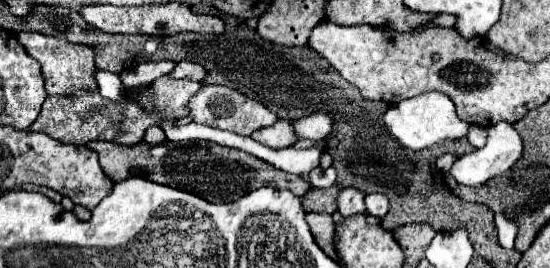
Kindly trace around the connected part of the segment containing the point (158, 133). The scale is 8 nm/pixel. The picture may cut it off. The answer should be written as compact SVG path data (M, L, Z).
M151 126L147 132L145 132L145 142L149 144L157 144L157 142L165 142L165 132L161 126Z

